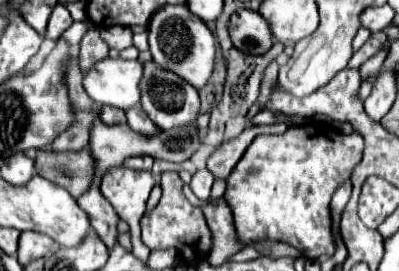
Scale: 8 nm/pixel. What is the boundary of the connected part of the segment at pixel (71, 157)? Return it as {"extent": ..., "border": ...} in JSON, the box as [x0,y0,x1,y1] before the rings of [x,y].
{"extent":[35,147,93,199],"border":[[[89,147],[77,153],[53,153],[43,149],[37,155],[35,169],[37,175],[61,185],[75,199],[87,191],[93,179],[93,159],[89,155]]]}

